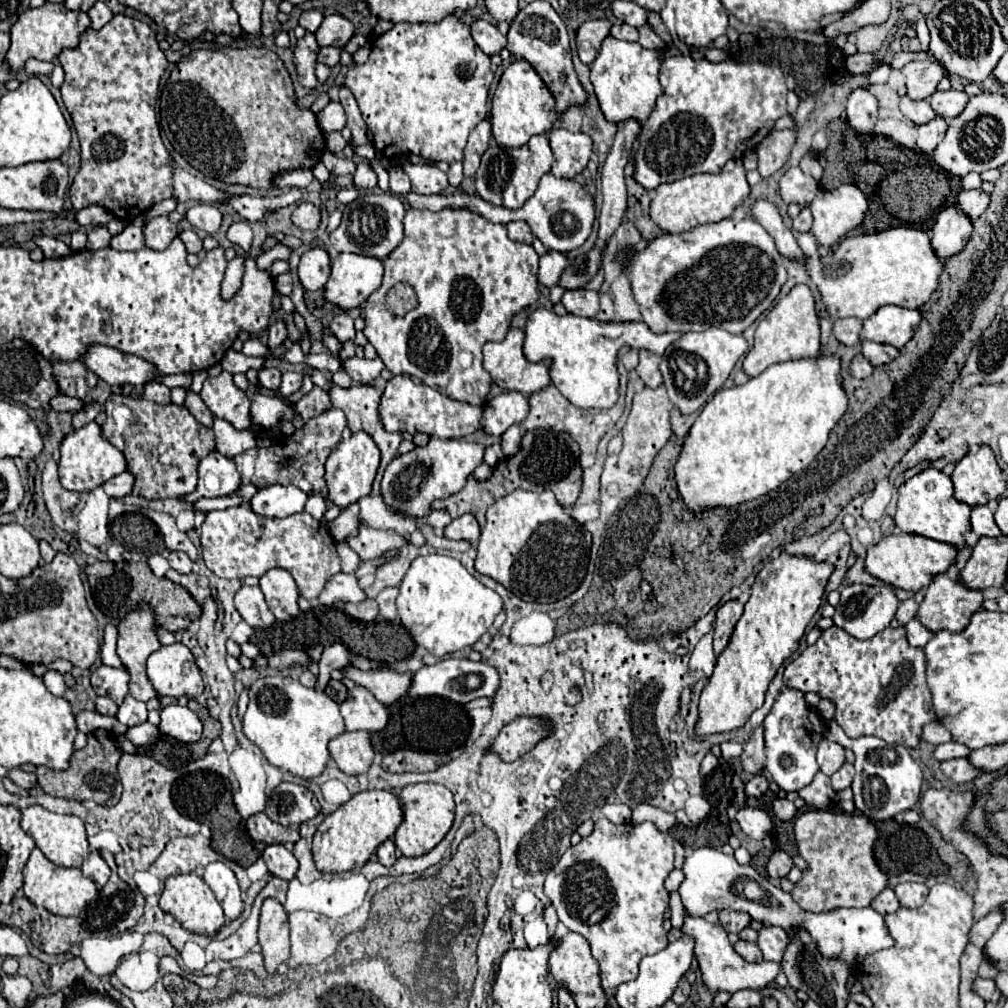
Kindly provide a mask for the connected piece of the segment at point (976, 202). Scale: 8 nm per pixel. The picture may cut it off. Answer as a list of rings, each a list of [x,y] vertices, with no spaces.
[[[981,189],[959,193],[959,207],[967,213],[967,217],[971,217],[971,221],[975,221],[987,209],[987,205],[989,205],[989,195],[983,193]]]

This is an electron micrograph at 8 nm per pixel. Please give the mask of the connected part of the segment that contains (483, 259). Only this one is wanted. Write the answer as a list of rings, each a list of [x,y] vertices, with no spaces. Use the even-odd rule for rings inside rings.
[[[409,209],[405,213],[405,239],[383,261],[383,285],[365,301],[363,333],[393,375],[409,375],[413,381],[425,383],[443,395],[481,407],[487,401],[491,385],[491,375],[483,369],[481,349],[487,341],[503,341],[513,315],[537,301],[537,265],[539,255],[531,245],[511,241],[505,225],[491,223],[485,217],[479,217],[479,213],[471,213],[471,209]],[[395,283],[409,283],[417,295],[417,307],[403,317],[393,315],[385,307],[385,295]],[[461,353],[471,353],[469,367],[461,365]]]

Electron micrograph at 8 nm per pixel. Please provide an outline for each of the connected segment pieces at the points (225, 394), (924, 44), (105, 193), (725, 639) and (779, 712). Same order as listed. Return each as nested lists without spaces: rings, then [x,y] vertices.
[[[221,371],[217,377],[207,377],[199,395],[215,417],[229,421],[235,429],[247,429],[251,425],[251,401],[245,391],[233,383],[231,373]]]
[[[919,19],[919,21],[917,21],[915,31],[917,31],[917,39],[921,41],[921,49],[927,51],[927,49],[929,49],[929,29],[927,29],[927,25],[925,25],[925,19]]]
[[[113,15],[113,19],[103,29],[95,31],[89,27],[83,31],[75,49],[61,51],[59,63],[65,71],[65,83],[61,85],[63,103],[81,141],[81,169],[69,187],[73,209],[79,211],[89,205],[101,205],[115,219],[129,223],[147,213],[155,203],[173,197],[173,173],[169,167],[171,155],[161,141],[153,109],[157,101],[159,79],[167,69],[167,57],[159,49],[153,29],[135,17]]]
[[[727,601],[717,609],[715,625],[713,625],[713,651],[715,651],[715,655],[719,655],[725,649],[725,645],[729,643],[733,627],[737,625],[741,615],[743,615],[743,603],[739,603],[739,601]]]
[[[783,687],[777,695],[773,709],[763,721],[765,729],[765,769],[773,777],[773,781],[783,791],[799,791],[805,785],[811,783],[815,773],[819,771],[819,765],[815,761],[817,745],[825,739],[825,725],[805,701],[805,693],[799,693],[797,689]]]

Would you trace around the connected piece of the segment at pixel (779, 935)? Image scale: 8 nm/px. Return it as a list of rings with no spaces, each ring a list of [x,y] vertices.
[[[763,927],[763,929],[759,929],[757,945],[759,945],[765,961],[779,963],[789,945],[789,937],[781,927]]]

